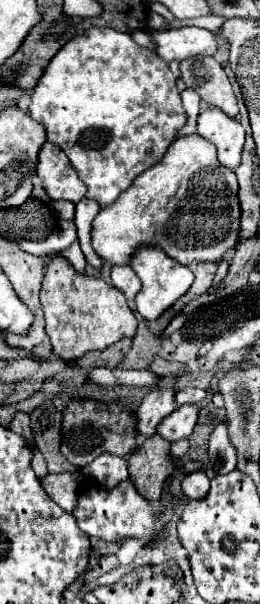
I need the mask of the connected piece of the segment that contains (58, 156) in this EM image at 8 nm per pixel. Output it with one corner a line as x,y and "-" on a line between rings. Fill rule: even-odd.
45,142
39,150
35,174
43,180
43,188
51,200
79,202
87,194
65,152
51,142

